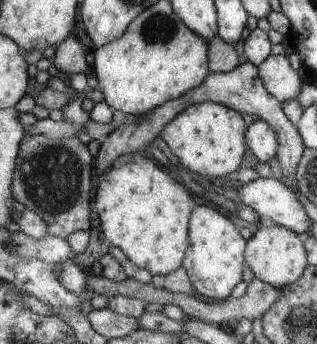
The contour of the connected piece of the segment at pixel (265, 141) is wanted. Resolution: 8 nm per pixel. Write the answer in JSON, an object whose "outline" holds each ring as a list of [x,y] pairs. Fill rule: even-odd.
{"outline":[[[255,118],[246,130],[246,146],[260,162],[278,156],[279,139],[275,127],[264,119]]]}

